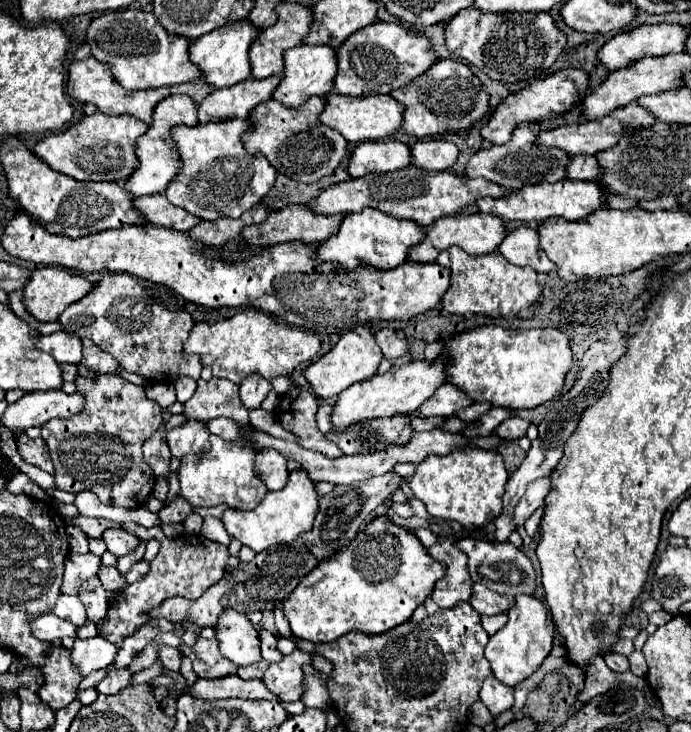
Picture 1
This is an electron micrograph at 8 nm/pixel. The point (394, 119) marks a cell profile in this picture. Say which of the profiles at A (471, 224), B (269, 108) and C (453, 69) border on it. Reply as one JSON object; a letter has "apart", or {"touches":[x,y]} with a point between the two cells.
{"A":"apart","B":{"touches":[330,127]},"C":{"touches":[403,107]}}

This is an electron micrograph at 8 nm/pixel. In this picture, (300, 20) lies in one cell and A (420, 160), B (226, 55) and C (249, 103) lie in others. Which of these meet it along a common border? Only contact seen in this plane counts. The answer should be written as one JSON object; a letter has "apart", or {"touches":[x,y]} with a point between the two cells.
{"A":"apart","B":{"touches":[248,51]},"C":{"touches":[264,77]}}

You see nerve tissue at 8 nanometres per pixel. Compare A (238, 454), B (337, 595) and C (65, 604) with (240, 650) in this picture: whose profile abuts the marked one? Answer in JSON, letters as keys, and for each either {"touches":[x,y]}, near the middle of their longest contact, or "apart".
{"A":"apart","B":"apart","C":"apart"}

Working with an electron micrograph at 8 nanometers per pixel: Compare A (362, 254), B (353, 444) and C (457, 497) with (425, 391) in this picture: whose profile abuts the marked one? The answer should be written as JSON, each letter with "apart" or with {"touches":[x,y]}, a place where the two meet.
{"A":"apart","B":{"touches":[369,419]},"C":"apart"}

